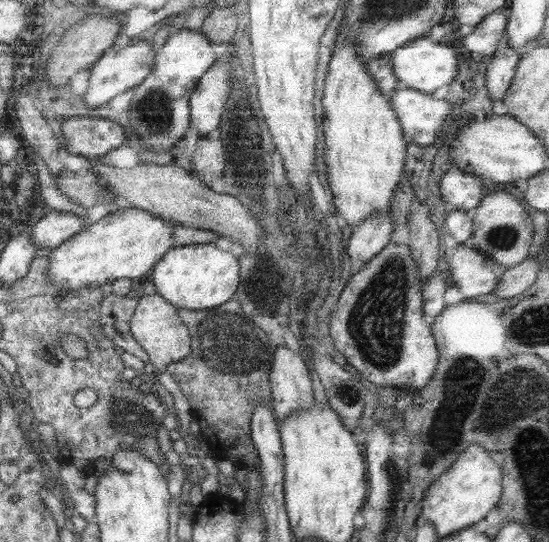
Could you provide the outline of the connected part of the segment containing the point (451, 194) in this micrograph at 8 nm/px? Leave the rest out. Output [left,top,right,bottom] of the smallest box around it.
[439,165,484,212]

